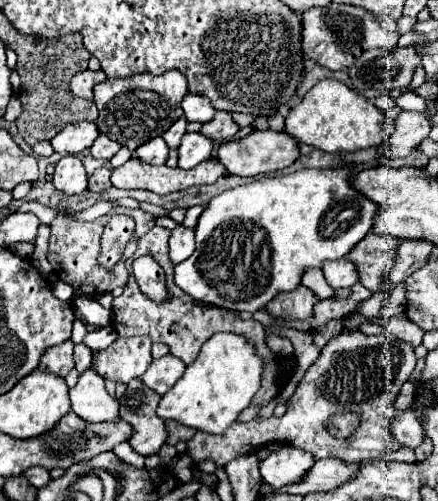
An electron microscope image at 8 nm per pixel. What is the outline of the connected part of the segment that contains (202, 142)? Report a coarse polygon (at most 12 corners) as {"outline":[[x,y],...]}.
{"outline":[[200,132],[184,134],[180,168],[194,168],[210,158],[214,142]]}

